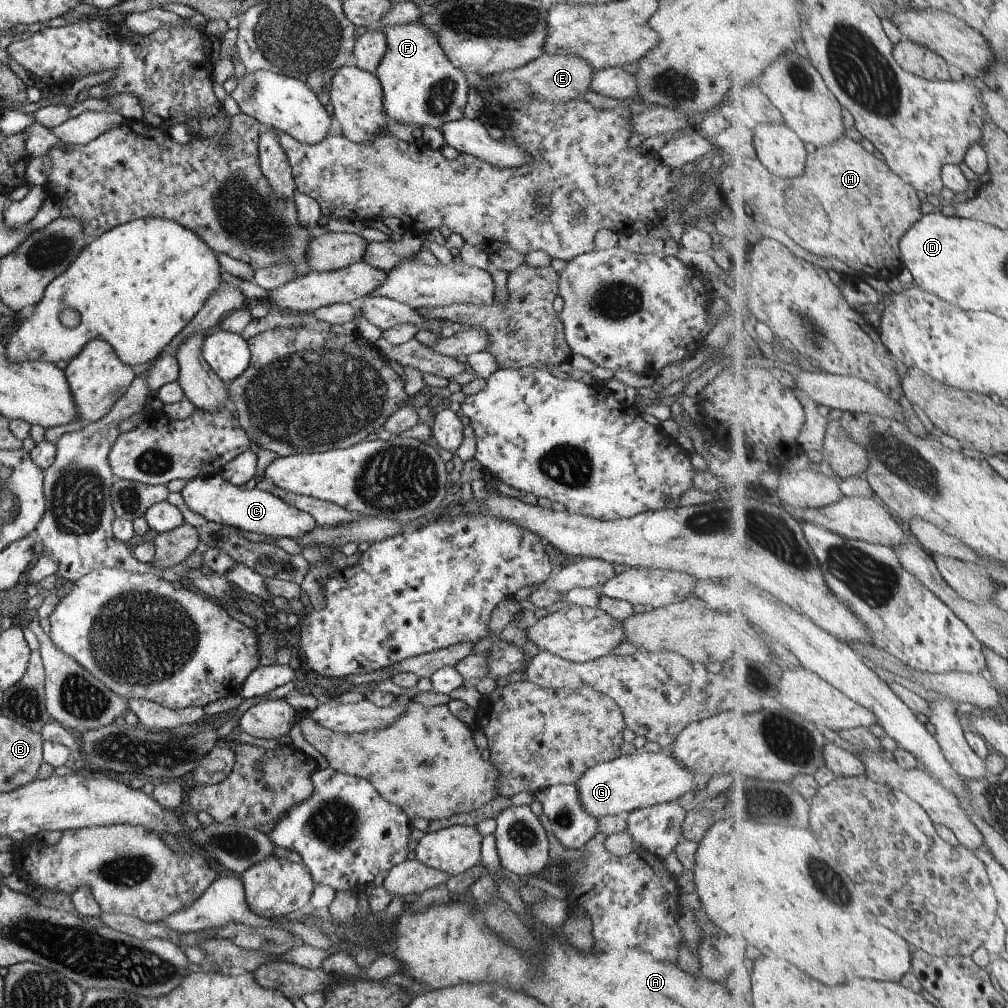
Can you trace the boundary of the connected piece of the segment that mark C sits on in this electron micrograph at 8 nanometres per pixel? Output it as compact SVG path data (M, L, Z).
M218 473L197 476L180 490L184 503L195 514L205 520L213 521L233 529L255 532L265 536L284 537L296 540L298 536L312 531L317 526L316 520L307 512L285 504L280 498L256 487L248 490L237 488L223 480Z

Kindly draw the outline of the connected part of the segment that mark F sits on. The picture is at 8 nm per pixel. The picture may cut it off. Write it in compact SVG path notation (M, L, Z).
M423 23L376 26L353 31L354 40L367 29L381 31L386 38L386 49L374 75L382 88L382 107L393 122L401 124L427 124L438 130L441 123L454 121L463 116L463 107L469 85L468 77L461 69L455 68L445 56L437 40L437 33L430 31Z

